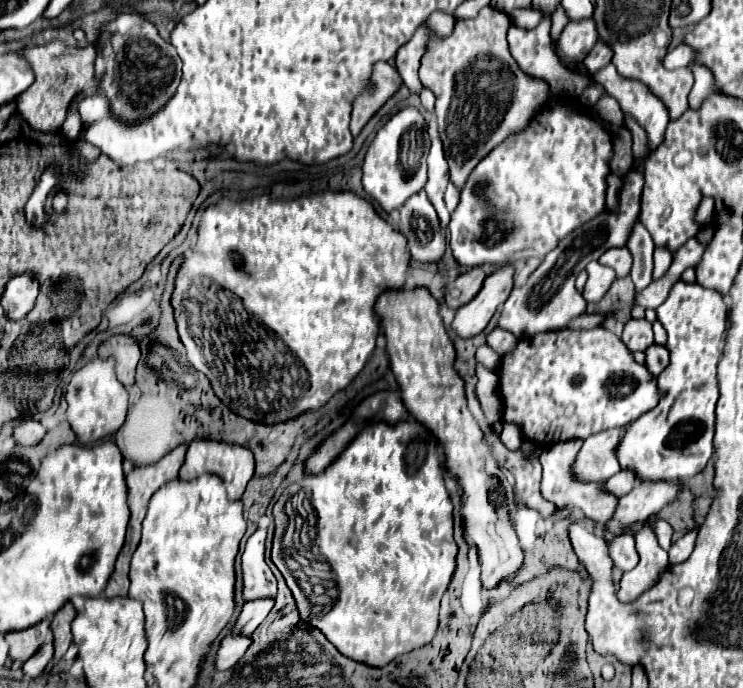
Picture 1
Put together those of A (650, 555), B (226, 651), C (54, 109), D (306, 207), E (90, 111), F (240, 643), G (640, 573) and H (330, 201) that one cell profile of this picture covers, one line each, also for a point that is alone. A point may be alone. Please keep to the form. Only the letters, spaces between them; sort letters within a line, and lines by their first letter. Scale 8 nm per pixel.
A G
B F
C
D H
E

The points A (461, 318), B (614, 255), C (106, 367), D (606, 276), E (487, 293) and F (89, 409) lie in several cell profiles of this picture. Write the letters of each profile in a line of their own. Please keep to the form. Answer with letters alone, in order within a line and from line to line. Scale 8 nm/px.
A E
B
C F
D

